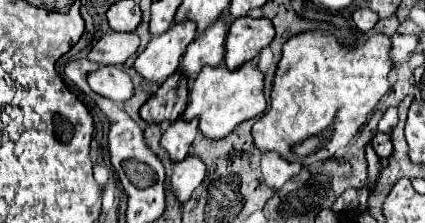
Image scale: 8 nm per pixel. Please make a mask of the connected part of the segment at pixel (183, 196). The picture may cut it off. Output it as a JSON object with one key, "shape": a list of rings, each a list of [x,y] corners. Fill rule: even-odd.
{"shape":[[[186,155],[186,159],[178,161],[172,171],[172,189],[178,201],[186,203],[192,191],[204,181],[206,165],[198,155]]]}

